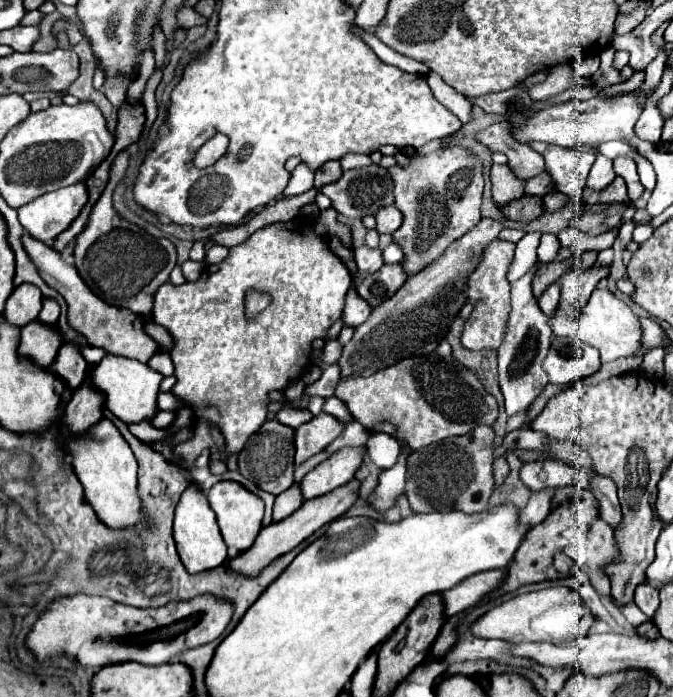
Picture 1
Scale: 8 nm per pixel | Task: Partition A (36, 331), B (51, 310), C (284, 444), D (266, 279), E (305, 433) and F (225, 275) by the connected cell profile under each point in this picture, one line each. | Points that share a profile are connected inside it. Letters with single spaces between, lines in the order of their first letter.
A
B
C
D F
E

